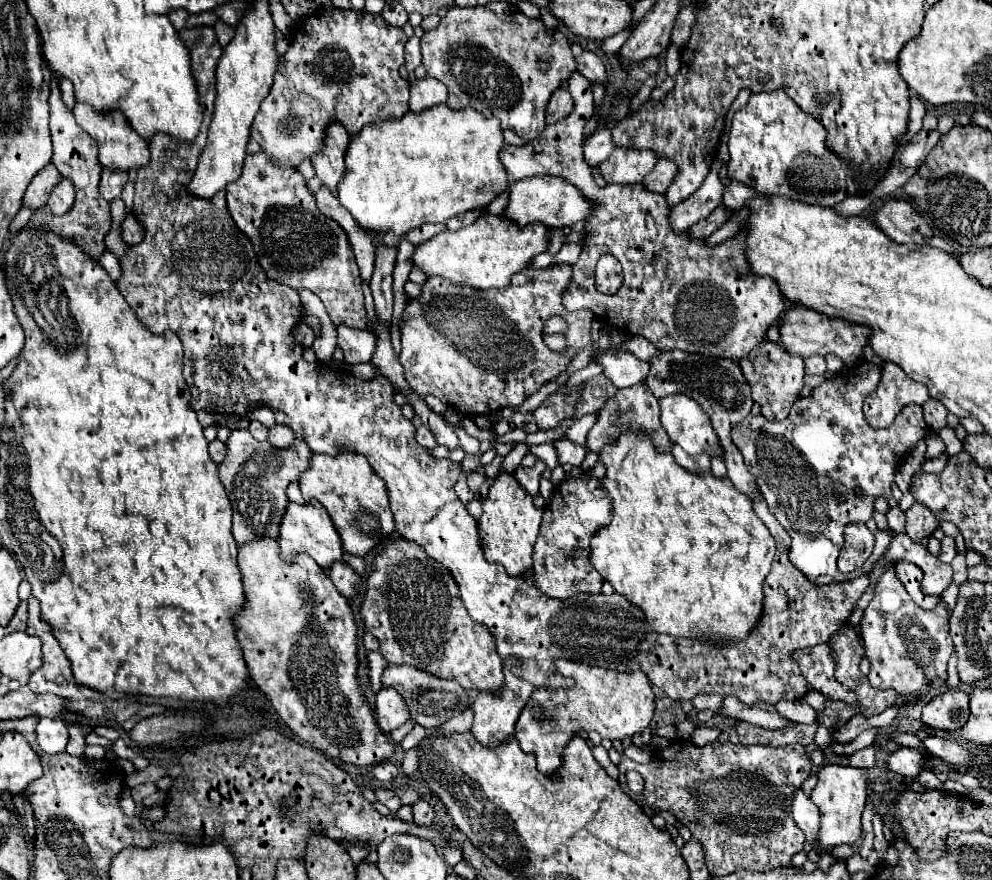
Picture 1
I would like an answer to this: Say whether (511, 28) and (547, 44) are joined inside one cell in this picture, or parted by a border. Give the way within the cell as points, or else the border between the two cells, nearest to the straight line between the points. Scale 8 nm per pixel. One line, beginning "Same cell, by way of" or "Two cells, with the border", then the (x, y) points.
Same cell, by way of (541, 29)

